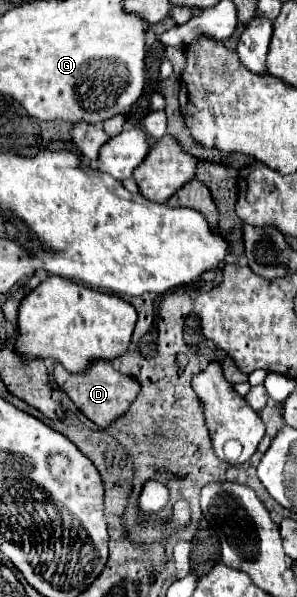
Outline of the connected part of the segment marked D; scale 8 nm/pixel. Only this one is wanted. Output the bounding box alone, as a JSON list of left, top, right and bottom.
[54,360,140,428]

